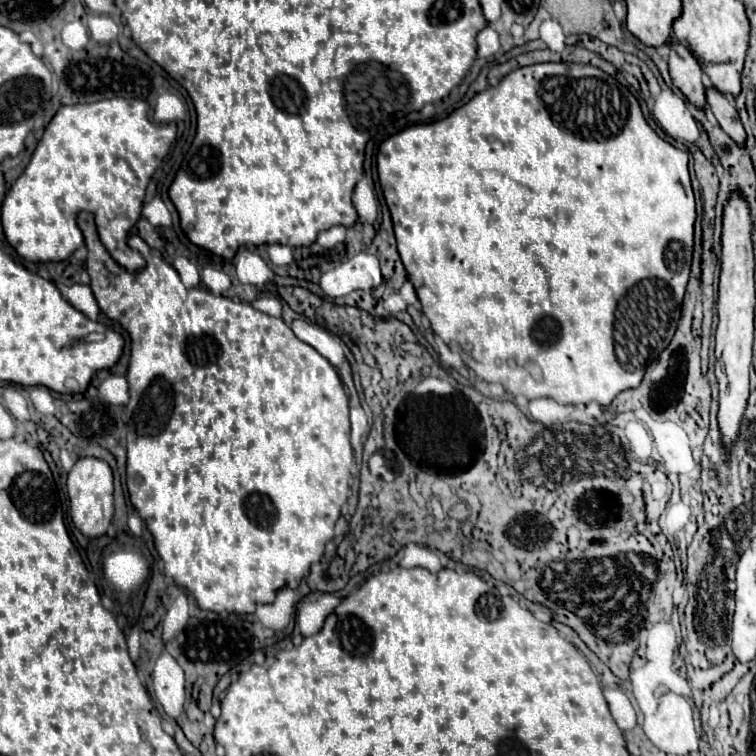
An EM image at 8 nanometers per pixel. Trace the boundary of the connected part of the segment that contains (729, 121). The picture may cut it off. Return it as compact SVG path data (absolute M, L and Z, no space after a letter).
M714 87L706 89L706 97L708 97L708 107L714 113L714 117L718 119L724 133L728 133L740 147L744 147L746 145L746 131L744 131L744 127L740 123L740 117L736 113L732 97L722 95Z

